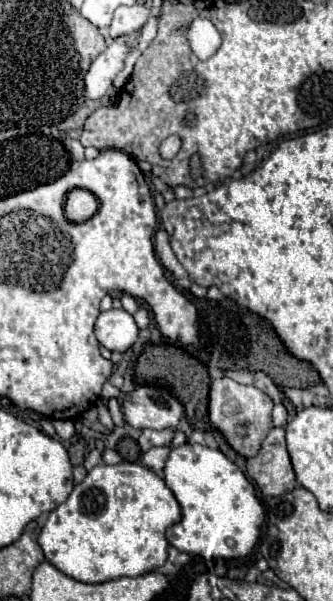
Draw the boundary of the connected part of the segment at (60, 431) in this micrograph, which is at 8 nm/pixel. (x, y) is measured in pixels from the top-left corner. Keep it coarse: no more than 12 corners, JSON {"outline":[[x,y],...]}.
{"outline":[[53,420],[56,434],[68,440],[75,433],[70,420]]}

